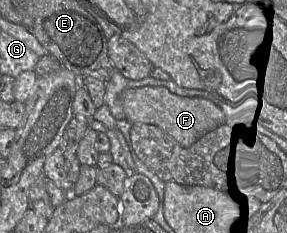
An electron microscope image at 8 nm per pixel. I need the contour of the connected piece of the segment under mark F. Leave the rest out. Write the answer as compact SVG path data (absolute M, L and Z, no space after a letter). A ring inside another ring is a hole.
M162 86L128 88L121 94L121 105L131 124L156 125L182 147L189 147L208 131L224 124L224 114L219 108L219 102L201 97L179 96Z

